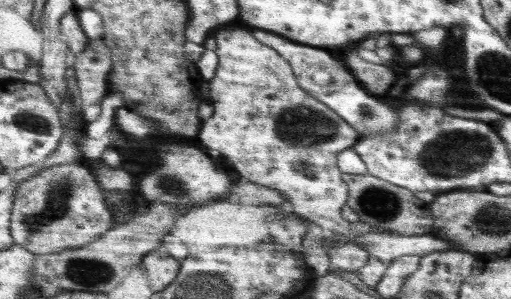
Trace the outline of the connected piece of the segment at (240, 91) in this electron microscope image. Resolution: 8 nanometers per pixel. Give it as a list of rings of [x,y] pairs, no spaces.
[[[220,27],[211,35],[216,39],[215,52],[219,57],[214,77],[206,81],[210,89],[208,101],[213,105],[213,114],[202,121],[196,139],[208,149],[219,151],[231,162],[233,169],[248,181],[280,191],[293,213],[330,233],[349,239],[357,239],[364,233],[388,233],[367,224],[352,224],[341,217],[342,207],[347,203],[349,195],[347,183],[342,179],[342,172],[337,166],[337,155],[356,143],[356,129],[333,109],[296,85],[296,77],[292,75],[288,61],[254,38],[250,29]]]

